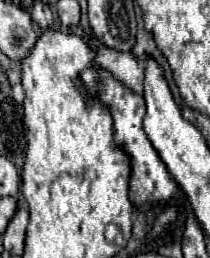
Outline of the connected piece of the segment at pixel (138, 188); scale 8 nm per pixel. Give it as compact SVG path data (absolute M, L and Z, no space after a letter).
M90 68L90 70L84 70L80 76L82 76L88 92L94 94L94 96L100 96L100 100L110 106L110 112L112 112L112 118L114 118L114 140L132 158L130 198L132 198L134 206L142 206L142 204L154 206L158 202L176 202L178 200L178 186L172 180L172 176L168 174L162 158L152 148L150 140L146 138L146 134L142 130L142 118L146 114L146 104L142 102L142 96L132 94L128 88L124 88L108 70Z

